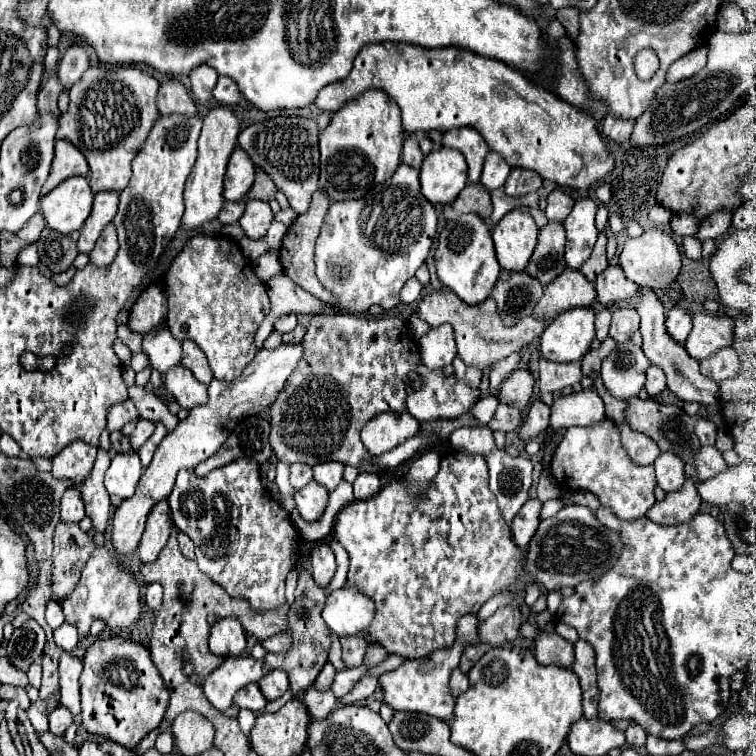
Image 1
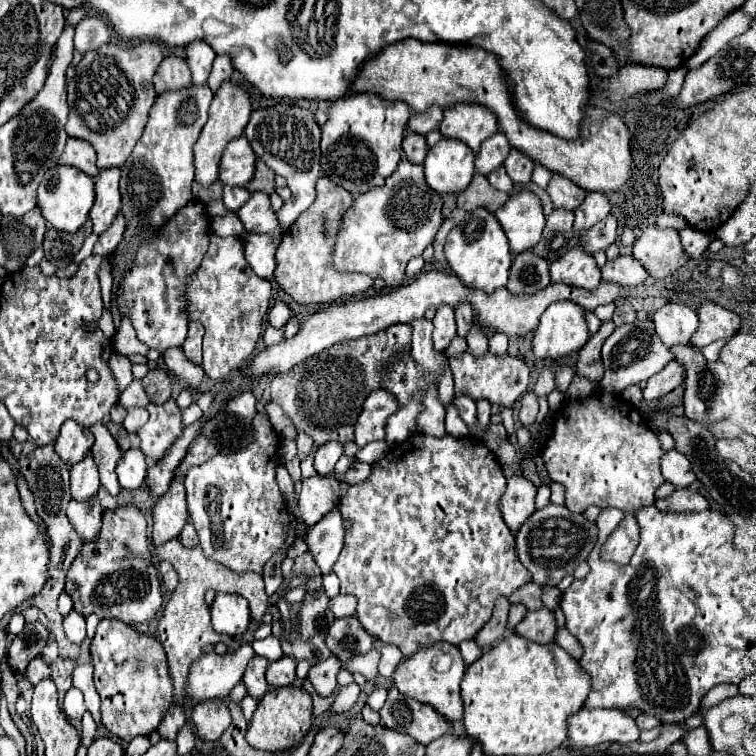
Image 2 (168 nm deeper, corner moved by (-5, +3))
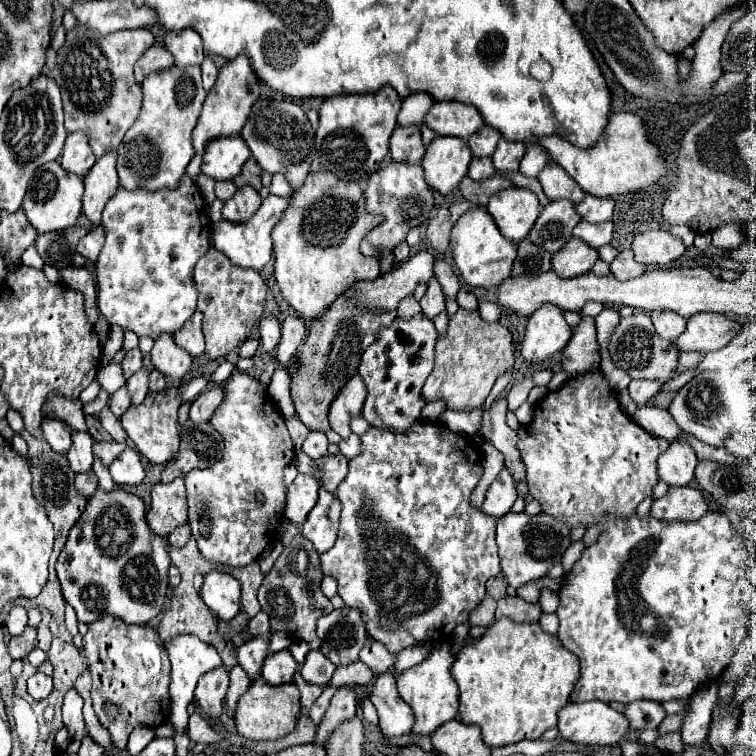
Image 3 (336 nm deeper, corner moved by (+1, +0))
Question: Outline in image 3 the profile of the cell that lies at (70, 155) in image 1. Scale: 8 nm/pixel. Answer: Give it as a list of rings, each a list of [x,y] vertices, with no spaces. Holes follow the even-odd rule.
[[[75,131],[75,133],[67,135],[65,147],[61,153],[61,165],[65,167],[65,171],[71,171],[79,177],[85,177],[95,161],[97,159],[95,159],[93,149],[89,145],[89,139],[83,131]]]

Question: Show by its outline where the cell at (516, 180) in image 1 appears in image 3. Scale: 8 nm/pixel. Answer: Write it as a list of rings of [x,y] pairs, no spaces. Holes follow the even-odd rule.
[[[499,139],[495,153],[491,155],[493,165],[497,171],[517,171],[519,169],[519,161],[525,155],[525,143],[523,141],[507,141],[507,139]]]

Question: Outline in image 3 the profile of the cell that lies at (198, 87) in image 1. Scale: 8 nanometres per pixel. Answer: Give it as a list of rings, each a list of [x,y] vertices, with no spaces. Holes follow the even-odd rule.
[[[183,29],[183,31],[167,31],[165,33],[165,47],[175,57],[177,65],[199,65],[205,59],[201,37],[195,29]]]

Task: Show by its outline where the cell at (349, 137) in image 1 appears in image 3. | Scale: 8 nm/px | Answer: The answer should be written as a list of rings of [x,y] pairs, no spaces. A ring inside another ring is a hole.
[[[381,87],[373,93],[325,97],[323,105],[319,107],[319,127],[315,135],[321,167],[341,179],[365,181],[381,167],[385,155],[389,153],[389,137],[397,127],[399,109],[401,97],[393,87]]]

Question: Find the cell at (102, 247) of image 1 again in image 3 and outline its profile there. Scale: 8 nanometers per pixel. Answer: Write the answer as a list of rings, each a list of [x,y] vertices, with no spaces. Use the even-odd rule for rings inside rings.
[[[95,227],[95,229],[91,229],[91,231],[79,241],[77,253],[83,255],[83,257],[89,259],[89,261],[97,261],[97,255],[99,255],[103,243],[105,243],[103,227]]]

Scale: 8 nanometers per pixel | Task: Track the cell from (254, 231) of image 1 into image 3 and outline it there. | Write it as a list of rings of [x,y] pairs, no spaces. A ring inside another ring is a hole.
[[[245,185],[223,203],[223,217],[233,223],[245,223],[259,209],[259,205],[261,205],[259,193],[253,187]]]

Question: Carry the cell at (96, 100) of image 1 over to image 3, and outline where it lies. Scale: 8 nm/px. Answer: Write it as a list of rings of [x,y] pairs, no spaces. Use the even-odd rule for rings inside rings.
[[[73,27],[65,37],[65,45],[57,51],[55,65],[43,67],[43,73],[61,87],[67,133],[85,131],[97,159],[121,145],[125,131],[141,111],[141,87],[133,79],[133,65],[153,43],[155,37],[145,27],[121,29],[109,35],[87,27]]]

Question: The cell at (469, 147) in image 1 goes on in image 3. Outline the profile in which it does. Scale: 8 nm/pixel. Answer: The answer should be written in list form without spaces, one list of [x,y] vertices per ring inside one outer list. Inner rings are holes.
[[[439,101],[433,103],[425,115],[425,125],[431,127],[437,135],[451,135],[459,139],[469,139],[477,127],[481,127],[483,119],[473,105],[457,103],[457,101]]]

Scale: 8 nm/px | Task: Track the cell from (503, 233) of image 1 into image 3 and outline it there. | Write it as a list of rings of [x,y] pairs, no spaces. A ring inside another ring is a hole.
[[[509,187],[489,199],[487,211],[495,219],[499,231],[513,243],[519,243],[529,235],[539,215],[539,201],[529,189]]]

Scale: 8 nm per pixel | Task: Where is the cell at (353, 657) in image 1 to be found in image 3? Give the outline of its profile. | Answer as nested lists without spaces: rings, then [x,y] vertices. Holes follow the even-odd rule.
[[[347,605],[323,615],[317,621],[317,635],[321,639],[321,653],[335,665],[355,663],[367,639],[361,613]]]

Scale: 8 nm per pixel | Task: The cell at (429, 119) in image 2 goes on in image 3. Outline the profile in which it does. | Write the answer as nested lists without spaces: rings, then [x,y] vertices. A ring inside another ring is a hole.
[[[415,91],[411,95],[407,95],[401,103],[401,111],[397,115],[397,123],[401,127],[409,127],[409,125],[423,125],[423,117],[429,111],[429,107],[433,105],[433,97],[423,93],[423,91]]]

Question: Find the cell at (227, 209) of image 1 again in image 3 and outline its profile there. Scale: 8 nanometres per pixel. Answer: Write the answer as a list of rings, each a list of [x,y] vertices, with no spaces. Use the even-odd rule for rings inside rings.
[[[217,181],[215,183],[215,195],[217,195],[217,199],[221,199],[221,201],[225,201],[225,199],[229,199],[233,193],[235,193],[235,185],[231,183],[231,181]]]

